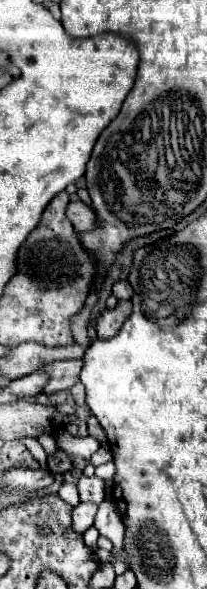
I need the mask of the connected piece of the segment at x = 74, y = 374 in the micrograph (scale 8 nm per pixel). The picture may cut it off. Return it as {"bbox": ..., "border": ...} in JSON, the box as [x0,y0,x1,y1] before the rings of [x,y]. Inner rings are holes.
{"bbox":[44,359,82,395],"border":[[[72,359],[72,361],[54,361],[54,365],[46,365],[46,373],[50,375],[50,381],[44,389],[46,395],[62,389],[70,389],[80,381],[80,369],[82,369],[82,359]]]}

